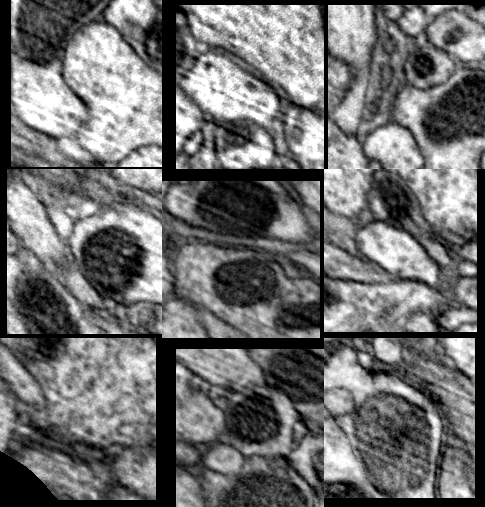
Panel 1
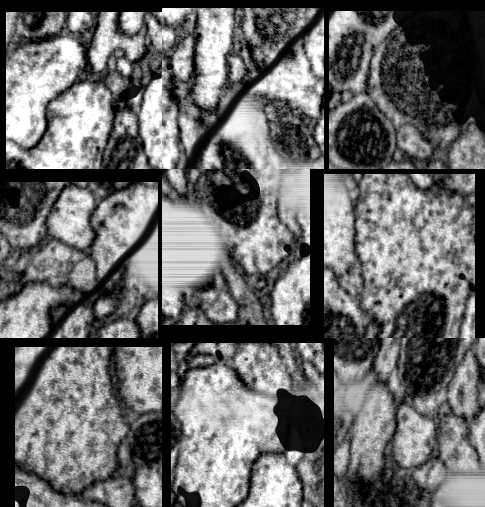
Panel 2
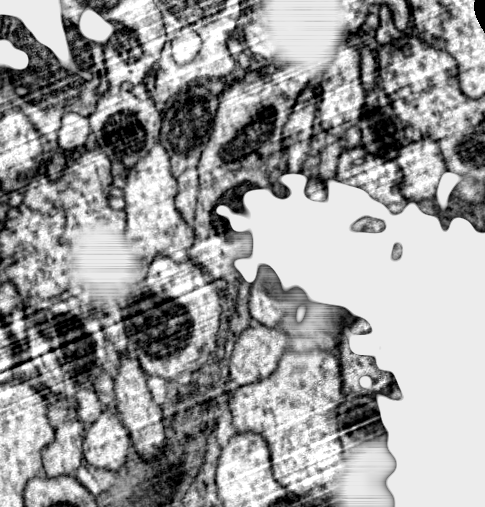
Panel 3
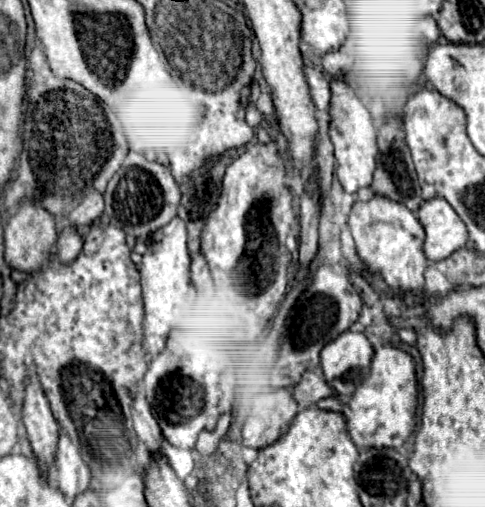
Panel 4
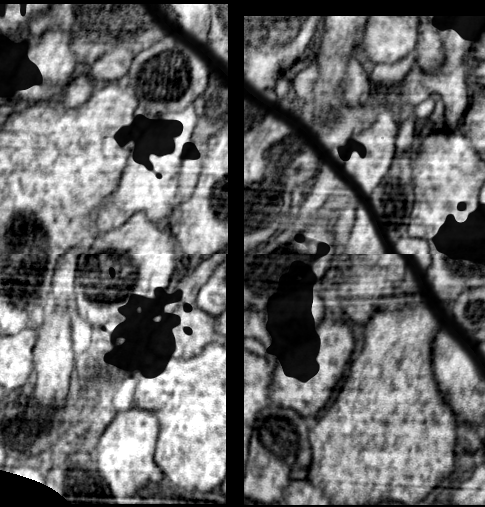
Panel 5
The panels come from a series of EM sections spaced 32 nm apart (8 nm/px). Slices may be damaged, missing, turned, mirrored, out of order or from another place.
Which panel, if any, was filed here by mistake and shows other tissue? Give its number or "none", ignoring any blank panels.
none

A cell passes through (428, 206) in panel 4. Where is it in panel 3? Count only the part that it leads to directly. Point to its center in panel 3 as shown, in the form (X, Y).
(425, 172)

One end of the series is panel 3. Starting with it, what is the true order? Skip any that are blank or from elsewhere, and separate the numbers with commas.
3, 1, 5, 2, 4

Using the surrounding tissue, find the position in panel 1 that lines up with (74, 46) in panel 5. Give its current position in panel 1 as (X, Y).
(200, 493)

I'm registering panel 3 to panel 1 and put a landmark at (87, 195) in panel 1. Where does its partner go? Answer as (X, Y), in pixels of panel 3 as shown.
(195, 387)

